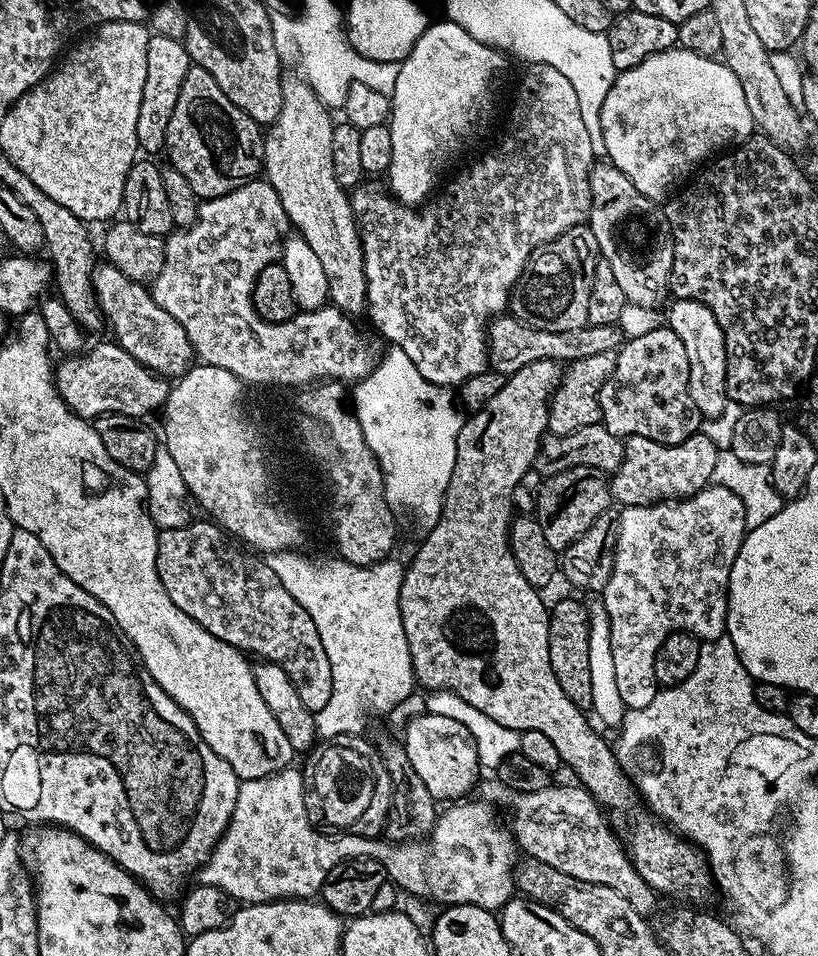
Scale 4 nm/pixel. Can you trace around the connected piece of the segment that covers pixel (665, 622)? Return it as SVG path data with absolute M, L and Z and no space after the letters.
M709 486L689 500L662 504L624 506L619 509L620 533L614 558L614 574L606 582L602 601L610 618L611 649L614 654L618 691L626 708L655 705L658 685L654 662L662 642L672 632L688 632L701 641L716 640L728 627L728 579L734 558L746 535L743 500L722 487Z

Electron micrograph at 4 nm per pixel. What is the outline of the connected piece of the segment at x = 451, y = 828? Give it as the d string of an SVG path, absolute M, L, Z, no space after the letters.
M296 766L283 768L281 772L270 774L266 778L254 778L241 783L238 790L238 802L234 806L234 814L228 823L228 829L222 834L222 838L216 843L216 849L210 854L210 858L198 869L198 878L200 884L208 884L218 887L219 890L225 891L239 902L241 905L247 906L250 904L267 904L270 900L283 900L285 898L295 898L297 900L306 900L309 898L319 897L320 887L326 882L326 874L330 874L330 870L334 870L334 866L338 866L343 860L358 860L367 858L376 860L383 866L387 879L392 881L400 888L416 895L429 896L432 900L441 900L441 905L449 904L473 904L474 906L482 906L488 912L496 912L504 907L504 904L513 899L514 896L514 869L517 867L518 845L515 836L507 827L504 828L496 821L496 812L488 804L466 804L468 802L456 802L439 813L436 817L436 824L432 831L427 835L424 841L408 841L393 843L383 837L360 837L357 834L336 834L329 835L327 832L322 832L314 827L310 822L310 818L306 814L306 802L304 801L304 778L305 773L299 772Z

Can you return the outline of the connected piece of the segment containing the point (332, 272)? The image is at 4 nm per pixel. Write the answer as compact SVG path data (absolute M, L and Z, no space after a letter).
M296 74L287 77L282 90L282 110L278 110L278 118L266 128L262 172L268 184L274 186L284 206L284 212L288 215L289 223L298 235L310 244L315 256L322 262L329 282L329 301L341 312L357 314L356 312L363 313L368 303L364 251L360 241L360 229L356 227L356 215L352 213L349 193L338 182L338 178L334 178L334 161L330 150L330 141L334 139L332 116L333 113L318 98L318 94L314 94L314 90L304 79Z

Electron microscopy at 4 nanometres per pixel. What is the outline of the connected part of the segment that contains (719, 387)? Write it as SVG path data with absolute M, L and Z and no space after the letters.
M673 299L667 308L667 327L672 328L674 334L682 338L682 346L686 346L686 358L690 362L690 398L705 421L716 420L730 408L726 390L726 342L722 326L718 326L718 318L714 318L712 311L697 300Z

